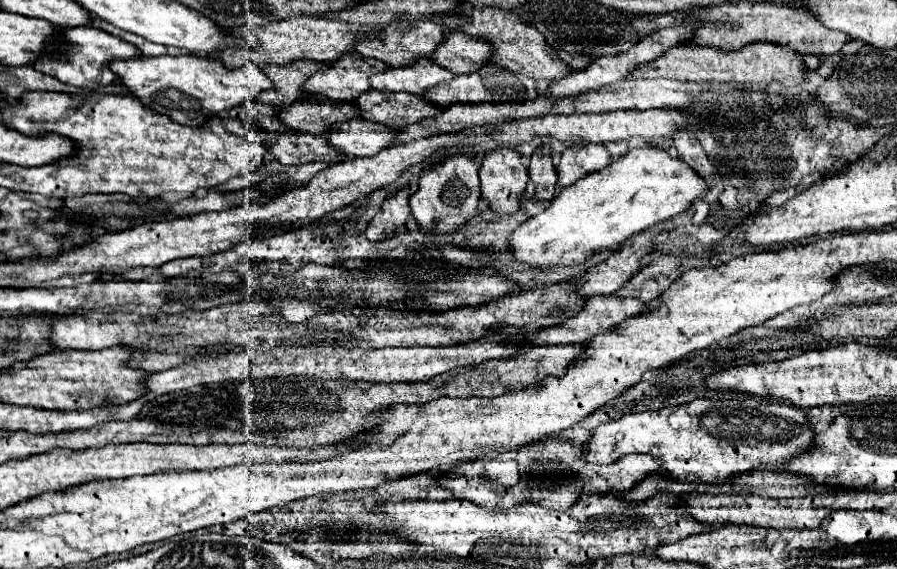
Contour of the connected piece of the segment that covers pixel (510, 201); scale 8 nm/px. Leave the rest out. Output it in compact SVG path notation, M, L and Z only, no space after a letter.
M496 147L486 153L480 167L480 189L490 209L500 215L518 211L518 201L526 185L528 169L516 149Z

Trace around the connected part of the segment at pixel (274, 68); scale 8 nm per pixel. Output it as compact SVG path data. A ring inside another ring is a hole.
M292 61L290 65L262 65L264 75L274 83L274 87L270 91L262 91L256 101L272 107L296 101L298 97L302 97L304 81L322 67L322 63L314 61Z

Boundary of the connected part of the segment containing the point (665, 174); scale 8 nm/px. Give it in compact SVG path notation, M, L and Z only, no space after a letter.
M648 145L644 149L632 149L626 155L612 161L606 169L598 173L588 173L586 177L578 179L570 189L562 189L558 197L552 199L552 205L522 223L508 239L510 247L516 251L516 259L528 263L530 267L556 267L556 265L576 265L590 259L594 251L610 249L616 243L622 243L634 233L640 233L660 221L668 221L674 215L684 213L696 199L704 197L706 181L686 165L680 157L670 157L668 151Z

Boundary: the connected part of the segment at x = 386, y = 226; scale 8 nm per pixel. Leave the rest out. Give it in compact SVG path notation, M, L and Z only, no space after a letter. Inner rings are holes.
M402 187L396 195L388 197L382 203L382 209L374 215L374 219L366 227L366 237L372 241L386 239L392 233L400 231L406 225L406 219L410 215L410 205L408 205L410 189Z

